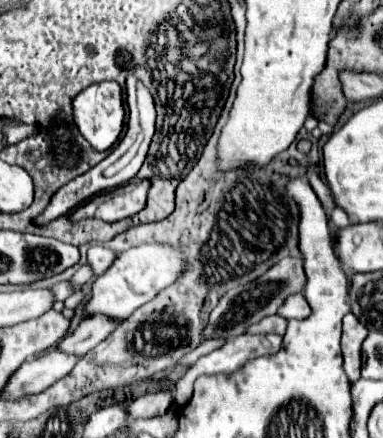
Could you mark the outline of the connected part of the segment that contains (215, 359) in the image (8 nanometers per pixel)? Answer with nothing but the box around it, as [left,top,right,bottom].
[174,333,282,407]

